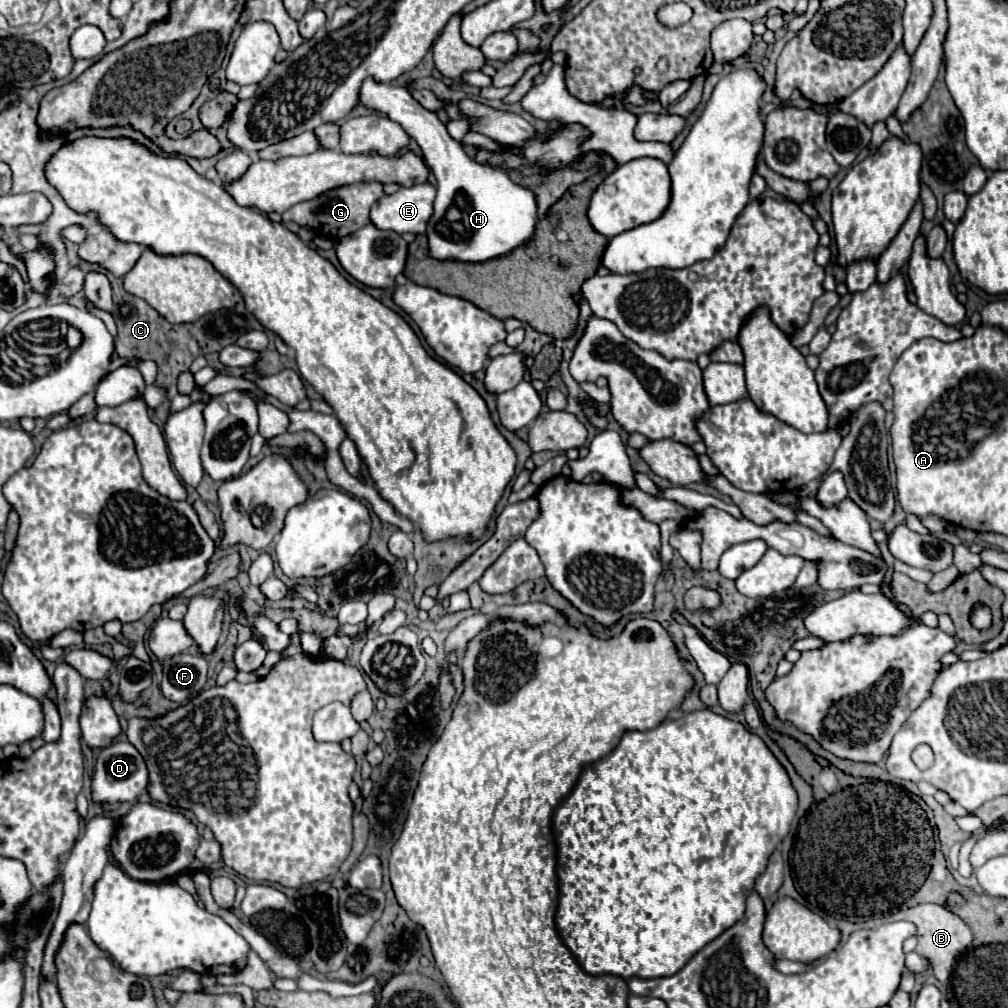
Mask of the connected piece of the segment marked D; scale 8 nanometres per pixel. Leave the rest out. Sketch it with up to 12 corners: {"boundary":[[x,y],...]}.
{"boundary":[[129,742],[97,754],[95,804],[133,802],[147,786],[143,756]]}

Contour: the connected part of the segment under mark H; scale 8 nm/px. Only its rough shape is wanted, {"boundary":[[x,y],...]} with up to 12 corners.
{"boundary":[[407,88],[359,102],[417,140],[437,180],[437,260],[485,262],[535,230],[533,192],[469,158]]}

